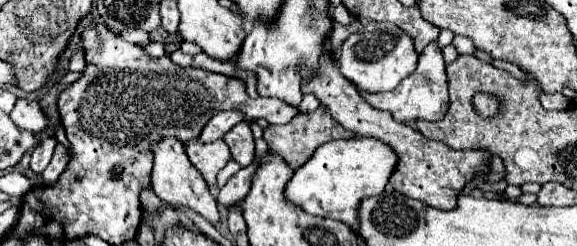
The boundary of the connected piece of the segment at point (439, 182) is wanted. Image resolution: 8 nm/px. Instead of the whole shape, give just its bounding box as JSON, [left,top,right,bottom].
[299,36,489,210]

